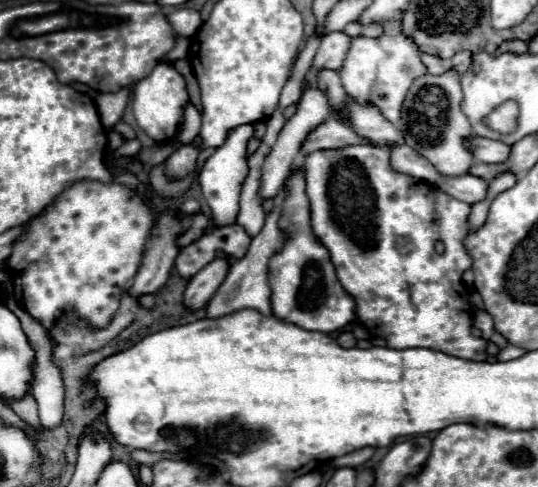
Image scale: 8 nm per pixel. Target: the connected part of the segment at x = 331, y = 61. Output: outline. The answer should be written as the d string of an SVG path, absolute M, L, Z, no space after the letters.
M327 33L317 49L313 65L305 77L305 87L317 87L317 75L323 69L339 69L347 57L351 37L345 33Z

